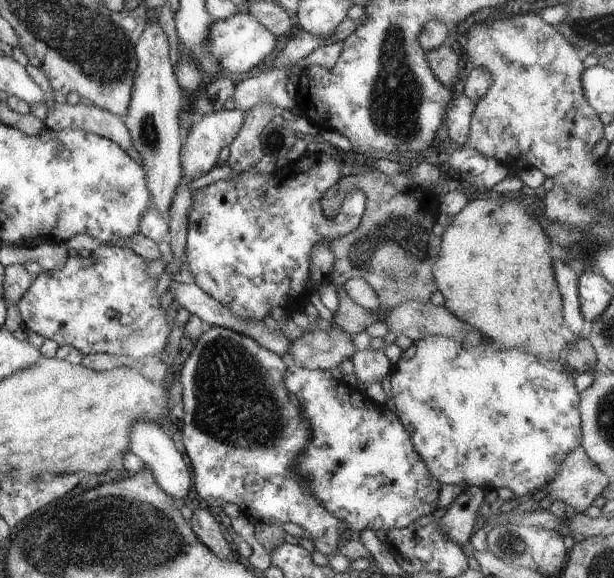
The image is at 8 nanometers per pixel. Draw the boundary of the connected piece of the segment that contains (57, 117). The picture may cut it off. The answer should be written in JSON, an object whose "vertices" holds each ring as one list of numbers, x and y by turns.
{"vertices":[[85,101,77,104,54,102,52,108,47,109,44,123,56,131,76,128,108,138,124,150,133,146,132,136,119,115]]}

